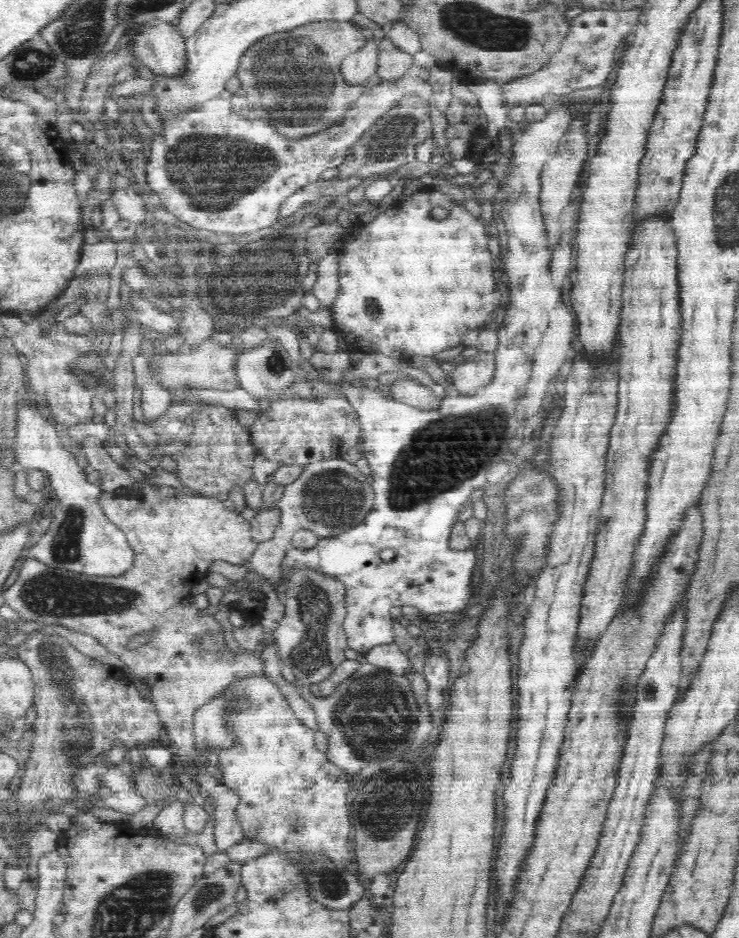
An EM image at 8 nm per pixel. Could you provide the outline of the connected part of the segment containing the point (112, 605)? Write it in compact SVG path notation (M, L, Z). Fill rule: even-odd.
M146 485L141 488L140 498L118 497L106 491L98 497L102 514L126 537L132 551L132 562L120 576L96 576L54 567L36 560L32 556L21 563L18 577L4 592L6 602L16 612L20 622L60 625L78 633L97 639L110 652L117 654L150 689L146 696L154 705L160 727L168 734L168 744L173 748L172 760L181 770L192 772L194 776L204 771L201 754L194 744L192 714L198 706L216 696L222 688L242 679L264 675L264 660L260 657L261 647L232 650L225 644L224 626L214 614L202 614L192 605L190 589L206 578L210 578L209 566L215 560L225 560L232 564L246 565L259 542L252 536L252 523L234 510L227 509L222 500L213 496L186 496L169 487L151 490ZM134 638L143 638L142 644L133 646ZM206 639L220 639L220 648L203 648Z

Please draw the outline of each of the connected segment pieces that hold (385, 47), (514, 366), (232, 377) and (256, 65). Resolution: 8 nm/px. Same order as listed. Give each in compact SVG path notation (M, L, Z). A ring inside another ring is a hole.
M385 35L378 39L380 58L377 66L377 74L382 79L402 76L409 68L414 66L414 54L402 50Z
M560 104L558 108L550 108L546 110L544 118L542 120L536 120L534 122L525 122L520 125L515 130L508 130L504 136L502 143L510 151L510 162L509 170L506 171L506 176L504 177L504 182L500 187L500 208L499 212L502 220L505 224L507 234L508 234L508 247L506 256L506 274L508 274L508 280L506 280L508 289L510 289L510 299L506 305L501 309L500 315L498 316L500 322L500 332L499 344L497 350L495 351L495 374L492 382L489 382L486 386L480 387L474 394L467 396L466 394L459 394L458 396L452 396L446 398L442 396L442 404L436 409L418 409L412 406L403 404L401 401L396 400L393 396L383 396L379 387L368 388L368 387L358 387L358 386L346 386L344 390L347 400L350 405L356 410L358 414L358 419L360 419L362 436L361 436L361 446L363 450L364 457L368 460L368 464L371 468L371 477L369 483L371 490L373 491L374 500L372 500L372 508L368 510L364 520L360 524L356 524L336 536L320 537L320 540L312 546L303 550L301 548L296 548L294 546L289 547L285 559L283 560L284 571L286 566L290 564L301 564L301 566L309 566L310 568L315 568L316 570L321 570L325 574L330 576L335 576L338 580L341 580L346 587L345 601L347 610L344 618L345 629L347 630L348 637L346 638L346 648L352 648L360 655L363 655L369 651L373 646L392 643L394 640L393 635L393 618L390 616L390 608L392 606L404 606L404 604L411 604L419 609L422 609L426 614L440 614L443 612L459 612L462 608L468 604L468 600L472 598L472 592L474 590L474 584L472 583L472 576L474 576L474 570L476 570L476 564L478 564L478 556L476 552L472 551L472 548L466 550L450 550L449 547L449 536L451 533L451 528L458 522L458 514L460 514L460 508L462 505L469 500L470 494L474 490L479 489L482 484L486 485L485 475L489 470L488 466L492 462L496 462L498 458L488 458L490 454L498 454L498 456L511 459L510 451L508 451L508 440L512 438L519 437L522 426L518 426L516 419L514 419L514 412L516 409L516 400L520 396L520 388L524 388L524 384L528 382L530 376L532 375L532 364L534 361L535 351L540 344L544 330L546 330L548 324L548 311L552 310L556 306L556 302L559 298L558 287L554 285L553 276L550 273L550 261L552 258L552 246L550 246L550 238L546 236L546 226L544 226L544 216L540 212L540 193L542 190L541 174L544 170L546 162L551 160L556 156L558 145L560 144L560 139L564 136L564 132L568 130L568 124L572 120L572 114L570 114L570 108L564 104ZM384 548L391 548L395 552L395 556L392 561L384 562L380 557L380 552Z
M209 337L195 344L184 340L178 352L170 352L164 346L163 352L154 354L150 362L147 361L151 380L155 384L175 394L184 390L202 390L203 388L231 390L239 387L237 374L234 371L236 352L232 346L222 346Z
M334 19L308 23L294 28L292 32L270 35L254 43L242 56L236 71L238 82L240 82L240 88L236 88L236 92L247 98L250 104L254 104L256 108L254 114L274 116L274 120L278 120L274 128L278 128L278 133L286 138L298 140L310 134L328 130L345 120L345 114L355 104L355 100L366 91L364 82L350 84L341 73L342 60L360 48L364 42L366 42L366 37L356 29L355 25L346 20Z

